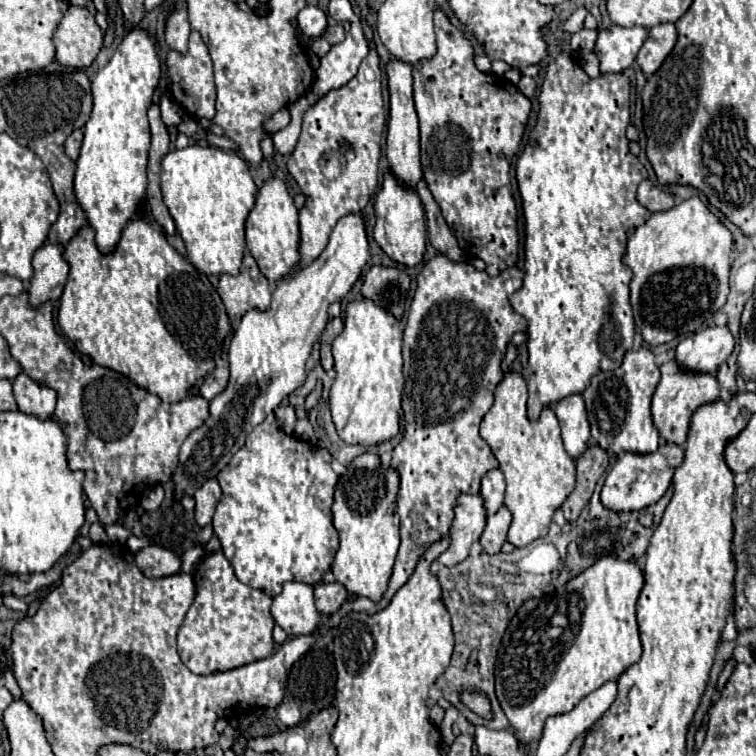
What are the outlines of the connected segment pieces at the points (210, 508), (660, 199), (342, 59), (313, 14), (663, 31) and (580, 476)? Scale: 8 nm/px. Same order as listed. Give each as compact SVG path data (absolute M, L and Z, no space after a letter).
M211 479L201 489L197 489L197 493L195 493L195 503L197 503L195 505L195 521L197 521L197 525L205 527L211 523L221 495L223 493L221 493L217 479Z
M645 179L639 185L637 197L639 197L639 203L643 203L649 211L671 209L671 205L673 205L673 193L667 187L655 185L651 179Z
M353 21L347 33L347 39L339 45L333 45L331 51L321 57L321 65L315 73L313 91L317 95L327 95L331 89L337 89L355 77L361 61L369 53L369 41L363 33L361 21Z
M307 5L305 9L299 11L297 23L299 23L299 29L307 37L319 37L325 31L325 27L327 27L327 17L325 17L325 13L319 7Z
M661 23L649 29L649 37L637 55L637 63L641 65L645 75L653 75L661 67L665 57L673 51L677 37L679 33L675 23Z
M589 443L585 453L577 457L577 485L573 493L567 497L567 501L563 503L567 521L575 521L581 509L589 503L595 483L605 473L607 465L609 465L609 457L605 449L601 449L597 443Z

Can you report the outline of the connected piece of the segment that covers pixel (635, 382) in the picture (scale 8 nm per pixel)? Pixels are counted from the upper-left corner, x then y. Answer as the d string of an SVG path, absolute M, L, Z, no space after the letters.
M641 347L639 351L627 351L617 369L597 373L591 379L589 387L583 391L593 441L597 441L601 447L613 453L653 453L657 449L659 431L653 425L649 405L657 383L659 367L649 347Z

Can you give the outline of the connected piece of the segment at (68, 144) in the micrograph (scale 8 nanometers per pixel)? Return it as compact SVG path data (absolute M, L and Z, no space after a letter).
M75 129L67 141L65 141L65 153L69 159L77 159L79 157L79 149L81 149L81 143L83 143L83 131L81 129Z

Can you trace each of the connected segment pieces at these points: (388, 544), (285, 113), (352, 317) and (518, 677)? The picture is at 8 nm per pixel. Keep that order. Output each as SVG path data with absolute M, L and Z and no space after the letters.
M367 451L347 465L347 473L339 477L335 499L331 505L333 525L339 533L339 549L333 561L335 581L345 585L353 595L379 601L387 591L399 549L399 515L397 515L399 473L383 467L377 453Z
M282 109L272 115L263 125L265 132L274 134L275 132L285 128L290 121L290 113L288 109Z
M371 299L351 301L345 309L343 333L333 341L337 377L331 385L329 407L339 437L345 443L377 445L389 441L399 431L403 359L399 321Z
M607 555L607 557L601 557L599 561L595 561L589 569L585 569L583 573L579 573L577 577L569 579L565 583L565 595L557 595L557 591L551 595L551 597L543 597L543 603L541 603L541 597L537 599L529 599L525 601L519 611L515 613L515 617L509 621L509 627L503 635L503 641L501 641L501 647L499 647L499 653L497 653L497 669L495 669L495 691L497 691L497 699L501 703L501 709L505 711L511 727L515 729L517 737L521 743L531 743L531 741L537 741L541 737L541 731L543 731L543 723L547 717L551 715L559 715L559 713L567 713L571 711L581 699L585 699L591 691L599 689L603 683L607 681L615 681L623 669L627 669L629 665L633 665L639 657L641 657L641 641L639 641L639 631L637 631L637 619L635 619L635 605L637 605L637 599L641 595L641 589L645 587L645 573L643 569L639 567L637 561L625 561L625 559L619 559L617 555Z

